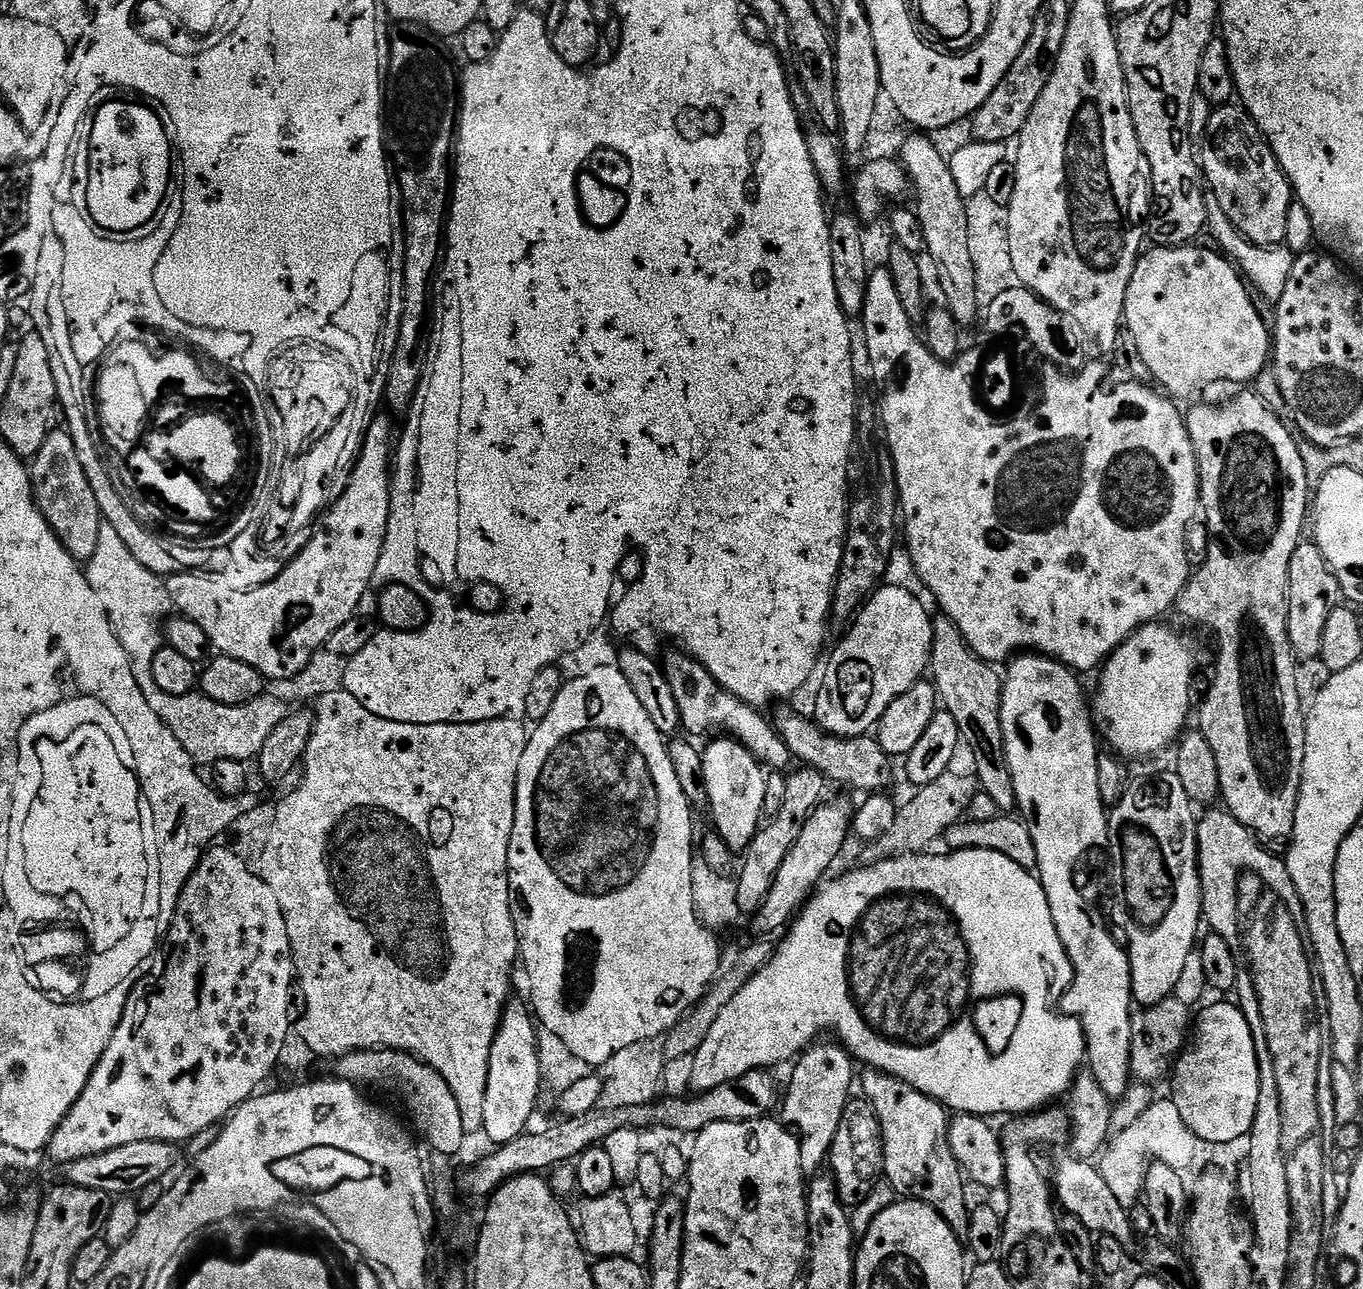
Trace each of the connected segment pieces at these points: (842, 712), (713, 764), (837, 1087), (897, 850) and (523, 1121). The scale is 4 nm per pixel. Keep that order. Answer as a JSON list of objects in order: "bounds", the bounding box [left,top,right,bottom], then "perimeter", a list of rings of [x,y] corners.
[{"bounds":[812,586,933,736],"perimeter":[[[900,586],[877,587],[864,602],[852,627],[820,668],[812,718],[832,736],[867,735],[886,706],[921,679],[933,644],[933,617]]]},{"bounds":[700,738,764,854],"perimeter":[[[716,738],[713,744],[703,746],[700,752],[701,774],[704,781],[704,793],[708,796],[707,811],[712,811],[712,820],[716,823],[715,835],[724,840],[724,845],[733,854],[743,853],[748,843],[757,834],[761,823],[760,811],[764,808],[764,776],[761,765],[752,757],[737,740],[731,738]]]},{"bounds":[778,1043,854,1174],"perimeter":[[[813,1043],[795,1057],[794,1063],[791,1065],[791,1067],[793,1066],[792,1077],[788,1080],[788,1093],[785,1096],[783,1093],[782,1103],[778,1108],[779,1119],[785,1125],[791,1126],[798,1137],[800,1171],[805,1174],[819,1173],[823,1169],[820,1168],[823,1164],[825,1167],[832,1151],[834,1130],[838,1128],[842,1110],[850,1099],[848,1087],[851,1084],[853,1087],[854,1084],[852,1057],[844,1051],[839,1043],[820,1043]]]},{"bounds":[875,774,972,858],"perimeter":[[[945,774],[919,789],[909,804],[900,804],[896,810],[896,817],[888,832],[875,841],[876,856],[887,858],[897,854],[920,854],[931,840],[936,840],[957,823],[965,815],[968,803],[972,800],[971,779],[963,780],[960,776]]]},{"bounds":[479,1002,542,1146],"perimeter":[[[509,1002],[500,1015],[496,1036],[492,1039],[492,1048],[488,1052],[488,1073],[480,1107],[479,1123],[484,1124],[484,1132],[493,1140],[493,1145],[499,1146],[524,1135],[529,1127],[528,1119],[536,1108],[540,1088],[542,1089],[538,1028],[533,1013],[527,1003]]]}]

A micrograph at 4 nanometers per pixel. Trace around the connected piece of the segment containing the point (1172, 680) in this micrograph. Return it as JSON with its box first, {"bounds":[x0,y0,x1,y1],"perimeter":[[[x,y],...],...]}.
{"bounds":[1090,622,1196,758],"perimeter":[[[1164,622],[1143,624],[1116,645],[1103,661],[1100,689],[1096,701],[1090,704],[1103,743],[1105,740],[1120,758],[1148,756],[1163,744],[1171,745],[1181,733],[1188,712],[1188,687],[1192,684],[1196,656],[1174,629],[1160,623]]]}

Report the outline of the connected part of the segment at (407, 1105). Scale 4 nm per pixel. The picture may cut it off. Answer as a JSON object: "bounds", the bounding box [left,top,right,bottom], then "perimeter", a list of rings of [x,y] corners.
{"bounds":[335,1048,466,1150],"perimeter":[[[374,1048],[347,1052],[339,1057],[335,1064],[335,1075],[339,1079],[364,1090],[377,1088],[380,1092],[389,1092],[390,1095],[397,1096],[404,1103],[404,1108],[412,1119],[411,1127],[418,1133],[419,1139],[442,1146],[446,1150],[463,1146],[466,1122],[462,1118],[454,1094],[446,1086],[445,1079],[420,1057],[410,1052],[397,1052],[395,1048]]]}

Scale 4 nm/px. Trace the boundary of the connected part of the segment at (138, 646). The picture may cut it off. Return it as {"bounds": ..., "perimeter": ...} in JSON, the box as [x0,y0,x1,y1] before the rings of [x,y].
{"bounds":[86,523,170,654],"perimeter":[[[104,523],[98,530],[98,546],[94,556],[86,562],[86,575],[124,649],[129,654],[157,652],[162,647],[162,628],[159,623],[156,625],[156,616],[170,608],[167,583],[146,570],[146,566],[126,550],[126,542],[122,542],[114,526]]]}

